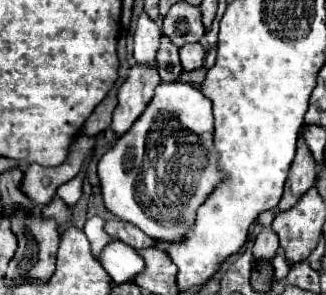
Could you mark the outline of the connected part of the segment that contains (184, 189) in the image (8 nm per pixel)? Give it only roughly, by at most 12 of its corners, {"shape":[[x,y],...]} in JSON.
{"shape":[[161,82],[99,160],[105,206],[155,242],[223,182],[211,102]]}

